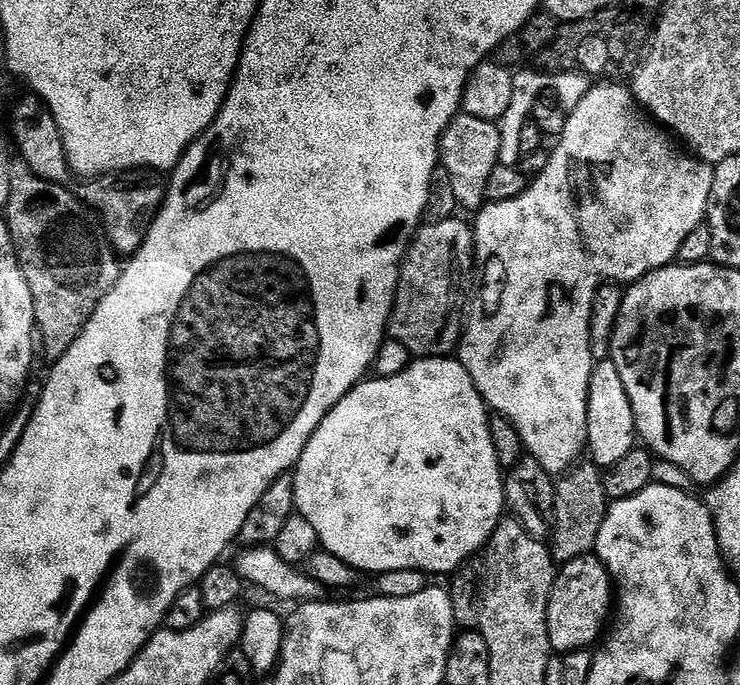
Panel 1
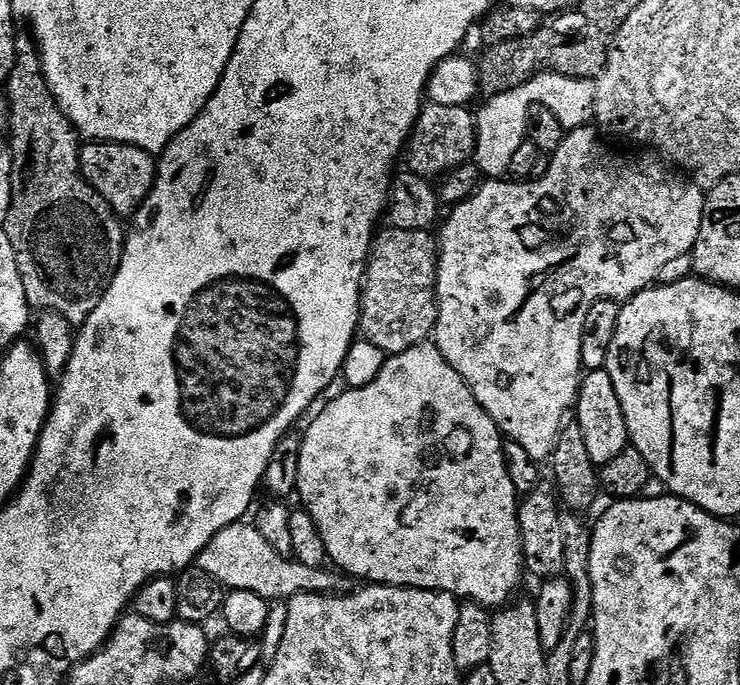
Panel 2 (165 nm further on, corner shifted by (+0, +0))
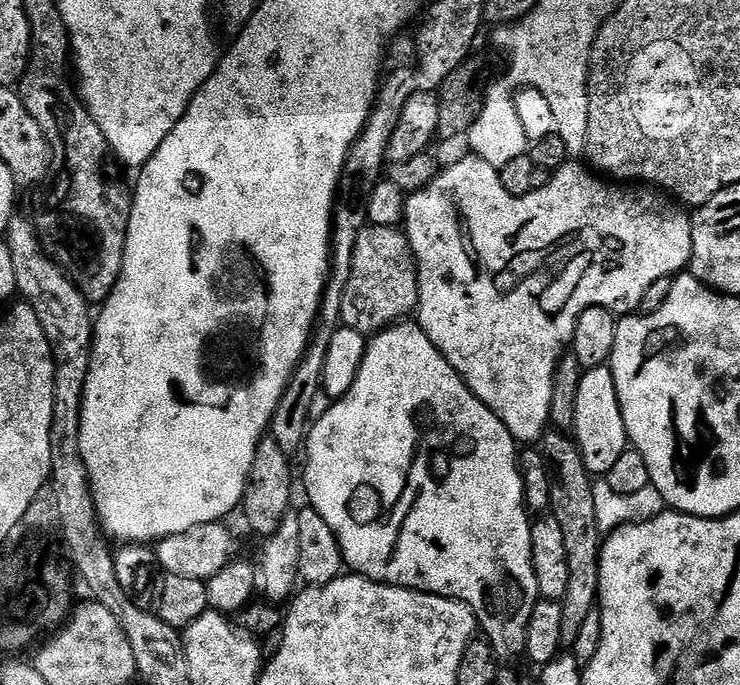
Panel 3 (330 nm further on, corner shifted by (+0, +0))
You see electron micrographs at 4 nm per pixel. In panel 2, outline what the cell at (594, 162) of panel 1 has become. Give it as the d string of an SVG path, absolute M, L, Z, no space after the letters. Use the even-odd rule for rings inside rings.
M592 126L571 129L571 131L565 135L562 146L558 146L558 150L551 153L549 160L552 161L549 162L548 169L546 169L547 164L543 169L543 172L545 172L544 177L542 177L541 180L533 179L531 182L512 182L516 184L507 184L507 179L492 178L487 182L481 183L479 190L476 191L470 199L464 200L461 204L455 205L455 207L449 211L452 213L449 214L448 221L446 221L447 216L443 221L443 224L445 223L444 229L442 229L441 232L438 232L438 263L436 265L436 303L438 304L438 318L436 319L434 343L446 358L446 362L450 366L454 366L454 370L458 370L460 377L463 378L470 386L470 390L474 394L474 398L482 407L484 407L486 414L490 414L490 418L496 425L498 425L498 427L500 427L501 433L503 433L511 443L523 446L523 448L526 449L526 454L530 454L530 458L534 458L538 462L551 461L552 456L555 454L555 448L559 444L559 434L566 423L566 417L573 411L576 398L580 394L580 382L582 379L582 365L580 362L580 359L582 358L582 326L586 322L586 314L590 310L590 306L594 306L594 302L598 302L599 300L614 300L617 302L631 300L632 297L639 294L642 289L653 287L653 285L657 283L659 271L662 266L669 264L674 258L679 258L691 253L692 248L696 245L696 239L700 233L702 218L704 217L704 201L706 199L706 192L705 189L699 188L691 178L687 175L681 174L679 171L673 170L663 159L661 159L659 155L653 154L648 150L641 151L644 152L641 156L615 156L615 154L612 153L606 145L604 145L603 139L605 140L605 137Z

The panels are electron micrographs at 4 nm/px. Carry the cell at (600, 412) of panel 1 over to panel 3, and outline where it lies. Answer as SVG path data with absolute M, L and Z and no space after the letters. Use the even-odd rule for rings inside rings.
M611 367L589 368L581 375L572 432L582 454L582 462L588 475L593 478L607 477L609 470L618 462L618 458L622 458L622 454L629 451L628 431L622 418L618 390L614 386Z

